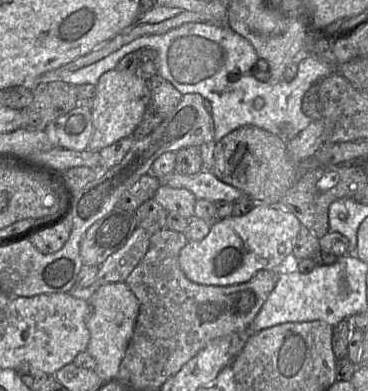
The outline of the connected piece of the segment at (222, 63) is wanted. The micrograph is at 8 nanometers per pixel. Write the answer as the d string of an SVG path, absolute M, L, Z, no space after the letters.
M187 22L164 34L140 36L93 64L74 71L63 72L62 80L76 86L82 84L96 86L101 75L115 69L118 62L125 55L145 47L157 51L157 74L170 82L182 95L198 93L210 101L212 105L210 114L214 121L215 142L218 142L233 130L249 125L267 130L279 136L285 142L289 142L311 122L311 119L302 110L303 96L312 85L335 71L335 63L329 60L328 57L307 55L306 57L299 58L297 74L293 80L278 82L259 81L251 74L252 67L258 62L259 58L247 39L234 32L228 26L218 26L203 22Z

